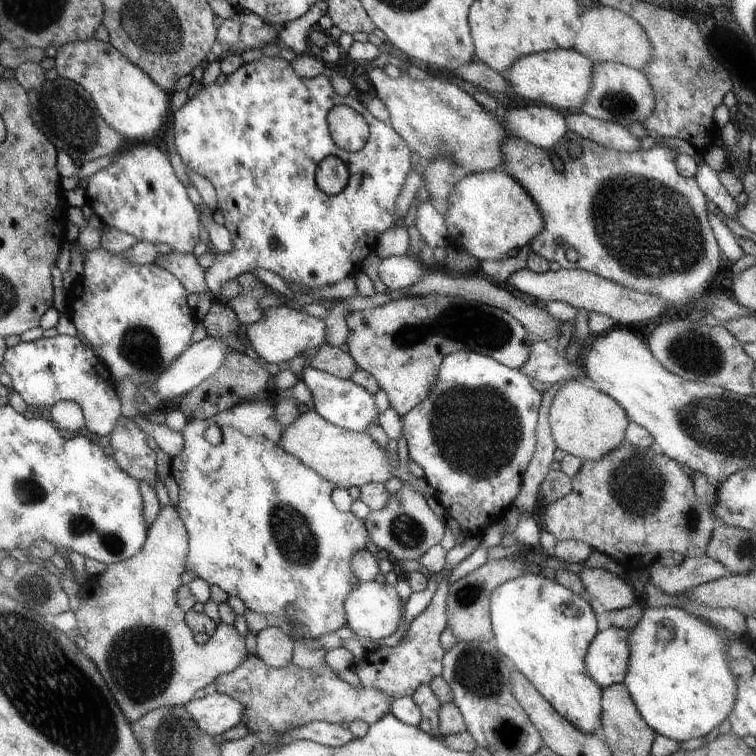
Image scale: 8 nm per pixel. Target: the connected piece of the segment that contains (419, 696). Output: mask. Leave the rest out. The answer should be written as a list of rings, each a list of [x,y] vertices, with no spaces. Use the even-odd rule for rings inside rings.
[[[419,684],[410,694],[413,704],[419,709],[421,718],[417,728],[429,736],[439,737],[438,710],[440,702],[428,684]]]

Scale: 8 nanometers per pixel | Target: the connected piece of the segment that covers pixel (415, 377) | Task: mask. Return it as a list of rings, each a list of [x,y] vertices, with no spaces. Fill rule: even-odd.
[[[432,294],[391,300],[375,308],[353,311],[345,318],[347,336],[345,342],[349,356],[357,367],[377,379],[379,388],[385,392],[389,406],[400,417],[407,414],[427,396],[437,376],[441,359],[457,351],[473,351],[488,356],[510,369],[517,369],[527,360],[531,340],[527,331],[504,310],[467,300],[458,296]]]

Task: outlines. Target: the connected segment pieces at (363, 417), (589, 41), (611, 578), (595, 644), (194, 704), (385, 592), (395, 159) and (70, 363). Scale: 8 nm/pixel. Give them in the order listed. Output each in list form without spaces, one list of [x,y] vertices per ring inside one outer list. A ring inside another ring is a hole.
[[[306,365],[298,378],[308,387],[314,411],[327,422],[353,432],[366,432],[369,424],[378,424],[379,412],[373,405],[373,397],[361,386],[353,384],[350,378],[342,379]]]
[[[599,4],[580,15],[579,30],[572,49],[587,56],[594,63],[613,61],[634,69],[643,68],[643,64],[651,56],[651,45],[641,26],[620,10]]]
[[[585,566],[577,575],[585,586],[587,601],[595,615],[629,608],[634,603],[632,586],[626,578],[601,568],[588,569]]]
[[[607,628],[597,631],[587,647],[585,670],[600,687],[619,684],[629,660],[629,631]]]
[[[219,693],[193,698],[182,707],[197,723],[197,728],[212,737],[237,726],[245,710],[237,700]]]
[[[391,579],[384,583],[375,581],[359,582],[355,588],[351,588],[351,592],[347,594],[347,598],[343,600],[343,610],[345,610],[345,625],[355,634],[356,639],[364,639],[375,641],[381,638],[391,636],[399,622],[401,622],[401,608],[403,608],[403,600],[399,598]]]
[[[262,55],[257,60],[242,63],[231,74],[227,74],[225,82],[223,84],[209,84],[209,86],[202,87],[192,97],[188,98],[187,102],[183,104],[178,110],[172,112],[173,119],[173,148],[177,150],[181,162],[185,165],[185,168],[189,172],[195,172],[199,176],[205,176],[211,186],[215,188],[217,198],[217,209],[224,218],[225,228],[229,231],[231,242],[233,243],[233,250],[231,252],[225,252],[225,254],[215,252],[215,260],[211,266],[204,269],[204,279],[208,293],[213,299],[218,299],[219,288],[222,283],[229,282],[231,279],[236,279],[239,274],[243,272],[252,272],[256,268],[269,270],[274,274],[277,274],[282,280],[289,284],[295,284],[301,289],[313,290],[315,288],[322,288],[324,286],[331,286],[339,280],[343,280],[346,276],[356,274],[361,267],[361,262],[373,252],[379,236],[393,228],[395,226],[395,202],[397,202],[397,196],[401,192],[406,174],[412,166],[409,164],[409,148],[405,144],[405,141],[394,132],[393,128],[387,123],[378,121],[373,118],[367,108],[363,99],[356,93],[347,94],[345,96],[338,95],[334,92],[329,78],[326,76],[317,75],[311,78],[303,78],[303,76],[297,76],[291,68],[289,61],[283,60],[281,57],[267,57]],[[341,104],[343,106],[349,106],[351,110],[359,112],[365,122],[367,122],[369,136],[367,136],[367,142],[365,146],[359,150],[359,152],[347,152],[341,150],[332,140],[328,126],[326,123],[326,114],[333,108]],[[325,156],[337,156],[343,161],[343,164],[347,166],[347,172],[349,178],[345,188],[339,191],[339,194],[326,195],[317,188],[315,184],[315,170],[317,170],[317,164],[325,158]]]
[[[57,334],[29,342],[20,341],[5,349],[2,365],[10,376],[12,390],[21,395],[27,406],[42,410],[57,401],[76,402],[82,412],[85,433],[106,436],[121,415],[120,400],[109,371],[89,346],[75,336]]]

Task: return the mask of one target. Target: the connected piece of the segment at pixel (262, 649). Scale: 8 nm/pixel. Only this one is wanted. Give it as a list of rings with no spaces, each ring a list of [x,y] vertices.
[[[265,627],[256,634],[255,656],[267,666],[285,666],[290,662],[293,647],[292,636],[279,627]]]

